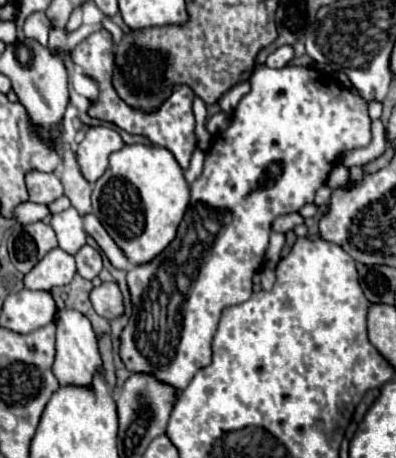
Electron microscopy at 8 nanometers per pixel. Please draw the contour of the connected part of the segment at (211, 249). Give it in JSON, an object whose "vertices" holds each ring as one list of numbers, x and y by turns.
{"vertices":[[256,66,254,74,250,76,250,84,252,90,240,100,240,104,236,106,232,118,230,118,230,126,220,132,218,136,214,136,210,150,206,152,206,160,204,160,204,170,198,176,198,180,194,180,190,184,190,206,186,210,186,216,178,228,178,234,174,238,174,242,170,242,170,246,156,256,152,262,142,264,142,266,132,266,128,272,128,288,130,288,130,296,132,296,132,318,128,322,128,326,122,332,122,346,120,346,120,356,124,360,124,364,128,366,128,370,132,372,152,372,156,378,172,384,178,392,182,392,188,382,192,380,192,376,210,364,212,360,212,350,210,350,210,342,212,336,216,332,220,314,226,306,230,304,240,304,246,302,252,294,252,274,260,268,262,264,262,256,268,248,268,238,272,232,272,222,282,216,282,214,290,214,290,212,300,212,300,208,304,204,314,202,314,194,316,190,326,184,330,170,338,164,342,152,354,150,354,148,362,148,366,144,370,144,372,140,372,132,370,132,370,116,368,116,368,104,366,100,362,100,362,96,352,94,350,90,338,86,336,82,332,82,330,78,322,78,322,74,314,68,304,68,304,66,286,66,286,68,268,68,264,66]]}

